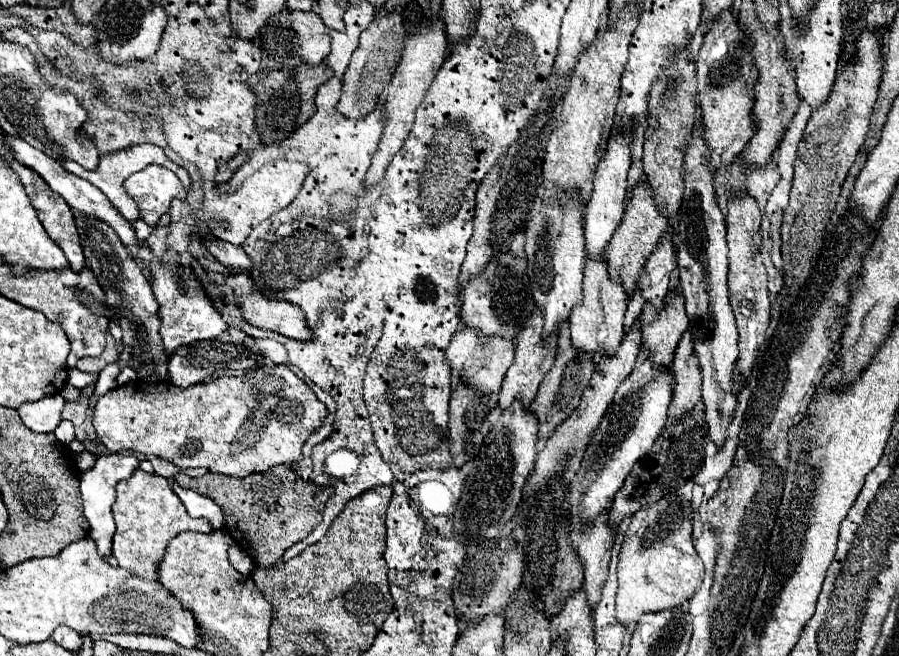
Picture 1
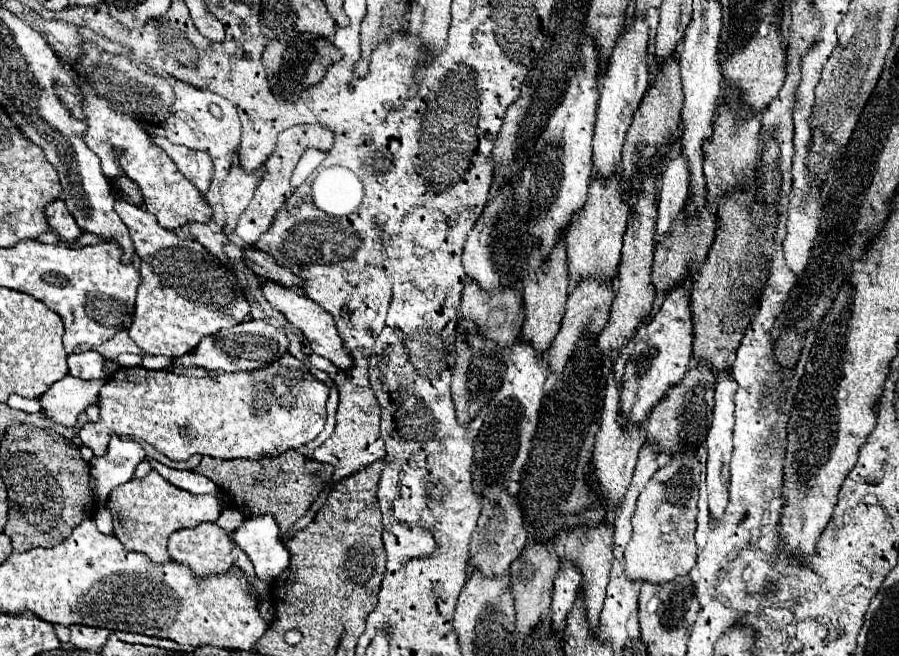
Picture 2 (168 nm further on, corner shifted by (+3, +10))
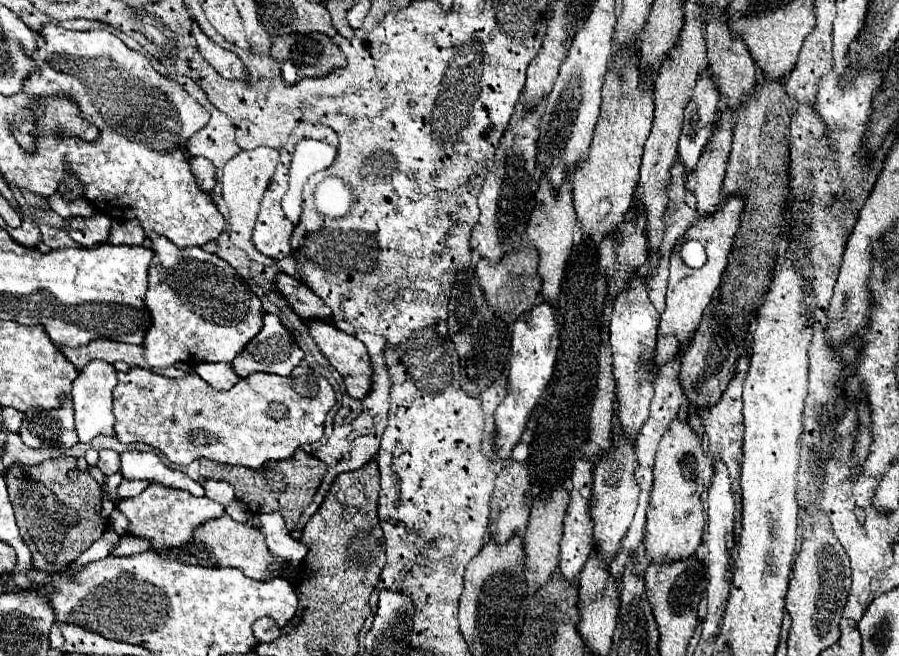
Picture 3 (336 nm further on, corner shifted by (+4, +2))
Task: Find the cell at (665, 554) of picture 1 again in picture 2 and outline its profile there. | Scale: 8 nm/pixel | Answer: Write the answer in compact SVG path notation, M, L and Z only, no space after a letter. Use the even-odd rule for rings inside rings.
M695 455L671 457L669 463L659 469L641 491L635 515L631 517L633 537L623 551L627 579L645 583L671 583L671 579L689 575L689 571L695 567L697 547L693 533L699 499L699 475L701 465L697 463Z

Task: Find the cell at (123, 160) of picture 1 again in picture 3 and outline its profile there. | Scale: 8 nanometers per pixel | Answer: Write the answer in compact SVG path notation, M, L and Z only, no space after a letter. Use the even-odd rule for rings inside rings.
M192 157L192 173L198 179L198 187L204 191L212 191L216 185L216 171L214 165L206 157Z

